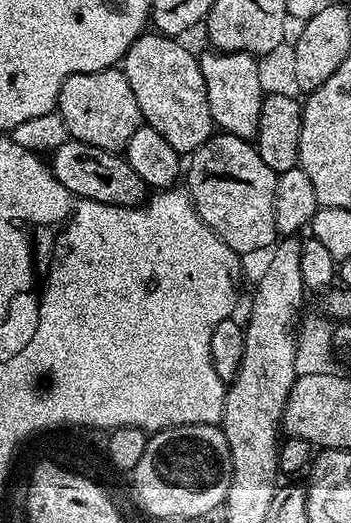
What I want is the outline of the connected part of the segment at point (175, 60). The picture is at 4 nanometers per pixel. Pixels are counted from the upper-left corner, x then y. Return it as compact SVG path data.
M146 32L140 34L131 44L131 48L125 53L123 59L123 71L131 84L131 89L141 109L141 117L144 125L155 128L171 148L175 148L182 155L188 156L213 137L215 127L211 108L207 104L207 88L203 80L201 63L198 55L192 54L187 47L176 37L160 32Z

